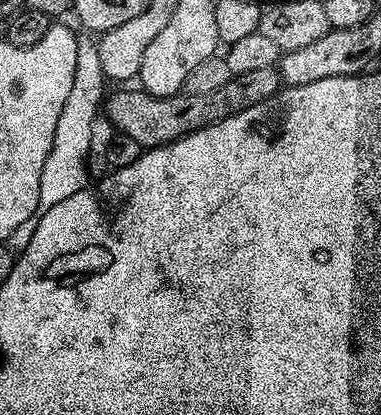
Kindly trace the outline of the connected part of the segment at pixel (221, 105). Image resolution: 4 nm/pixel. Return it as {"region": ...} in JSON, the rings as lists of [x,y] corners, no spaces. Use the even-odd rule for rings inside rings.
{"region":[[[261,67],[257,71],[249,71],[246,75],[232,77],[224,86],[209,91],[208,94],[184,92],[173,97],[155,97],[151,93],[144,93],[139,87],[119,87],[112,97],[110,94],[106,98],[105,117],[115,131],[137,139],[139,145],[167,145],[170,141],[188,137],[193,131],[201,131],[213,123],[221,123],[221,119],[229,119],[269,99],[279,92],[280,88],[279,71],[275,67]]]}

